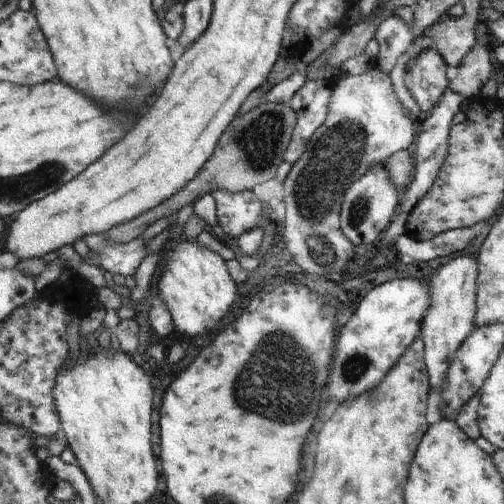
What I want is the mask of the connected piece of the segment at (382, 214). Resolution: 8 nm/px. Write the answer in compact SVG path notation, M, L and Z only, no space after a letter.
M372 164L364 176L355 180L344 194L340 213L340 230L344 236L354 244L357 249L362 248L362 244L372 244L376 242L385 229L391 224L392 216L396 206L398 206L398 196L401 194L392 180L388 178L388 172L383 164Z

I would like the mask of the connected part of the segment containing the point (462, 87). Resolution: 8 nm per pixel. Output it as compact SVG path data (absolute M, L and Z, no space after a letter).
M477 44L456 68L458 75L449 80L449 89L464 98L472 100L481 96L481 90L488 82L492 72L492 62L488 50Z

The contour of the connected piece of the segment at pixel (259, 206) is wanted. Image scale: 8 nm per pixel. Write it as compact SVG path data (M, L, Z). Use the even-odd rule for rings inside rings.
M214 189L210 196L216 201L216 216L222 230L232 241L242 232L258 225L259 217L268 212L253 191L228 192Z

